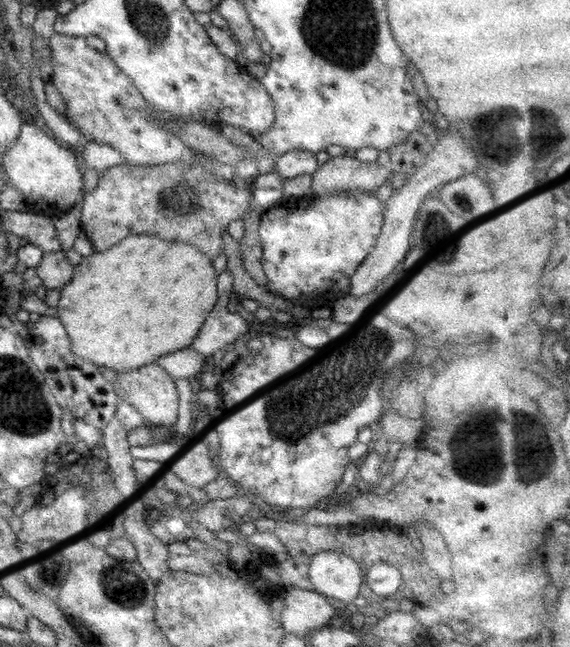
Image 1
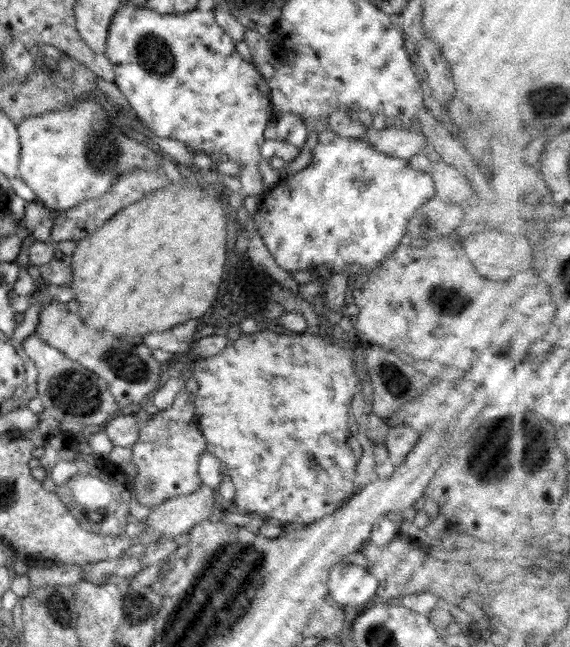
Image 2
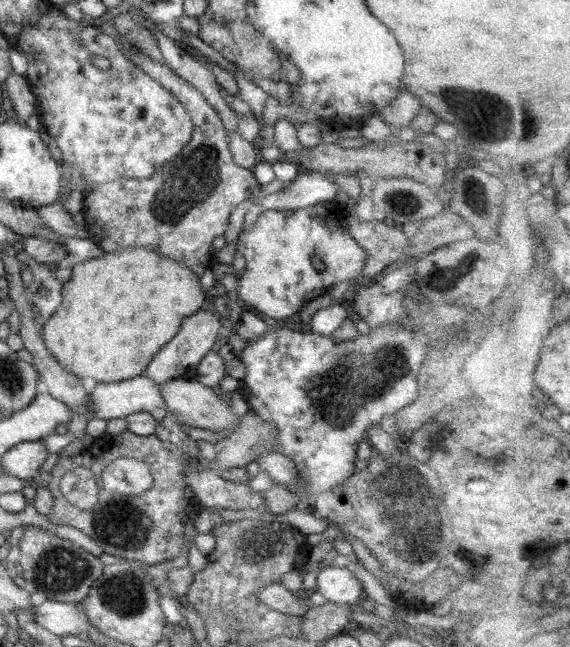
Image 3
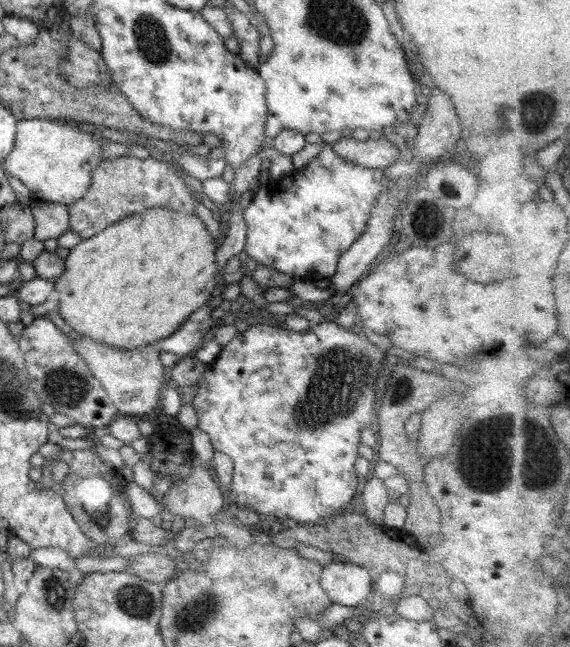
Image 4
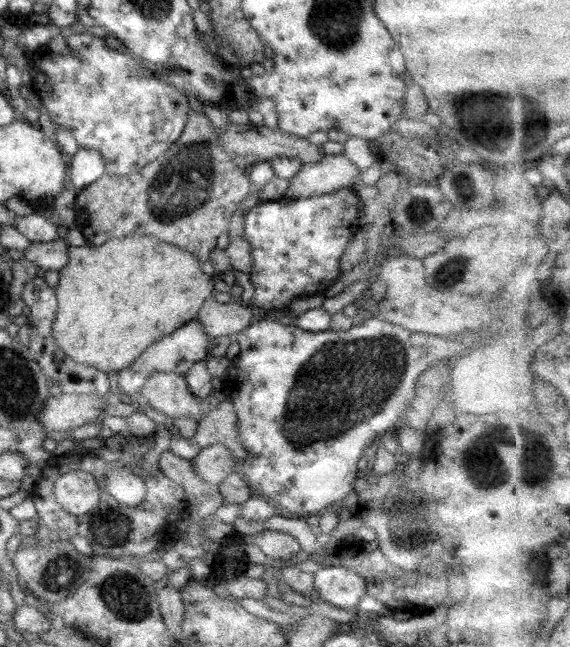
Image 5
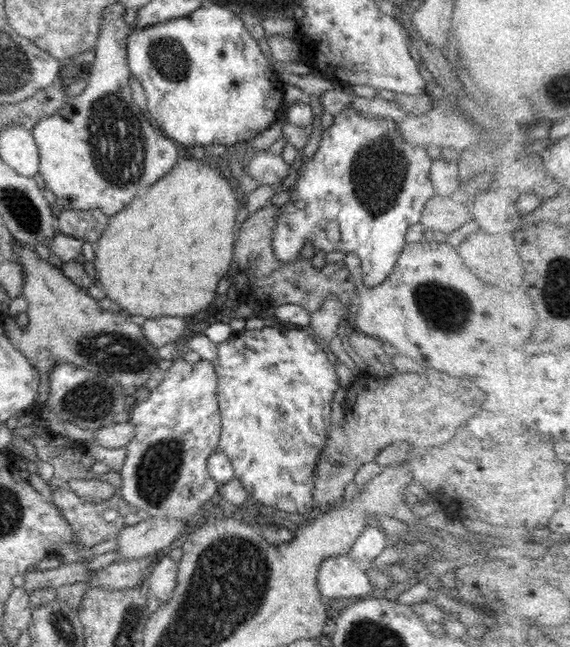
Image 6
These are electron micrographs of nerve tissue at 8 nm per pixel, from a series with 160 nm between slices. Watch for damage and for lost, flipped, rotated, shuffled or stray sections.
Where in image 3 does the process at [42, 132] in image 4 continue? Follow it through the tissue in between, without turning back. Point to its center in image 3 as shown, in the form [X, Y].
[15, 163]

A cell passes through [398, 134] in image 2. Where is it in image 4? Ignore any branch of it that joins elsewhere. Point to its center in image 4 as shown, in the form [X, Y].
[376, 154]

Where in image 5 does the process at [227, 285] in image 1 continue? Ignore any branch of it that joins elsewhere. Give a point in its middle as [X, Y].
[217, 319]

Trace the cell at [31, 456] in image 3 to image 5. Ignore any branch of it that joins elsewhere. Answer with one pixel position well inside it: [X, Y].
[8, 466]

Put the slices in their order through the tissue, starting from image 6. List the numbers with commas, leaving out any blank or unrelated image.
6, 2, 4, 1, 5, 3

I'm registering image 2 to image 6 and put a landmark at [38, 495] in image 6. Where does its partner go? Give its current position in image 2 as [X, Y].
[42, 491]

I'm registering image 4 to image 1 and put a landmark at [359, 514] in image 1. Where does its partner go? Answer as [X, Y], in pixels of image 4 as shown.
[366, 523]

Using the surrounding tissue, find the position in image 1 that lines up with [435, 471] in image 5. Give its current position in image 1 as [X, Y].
[427, 460]

